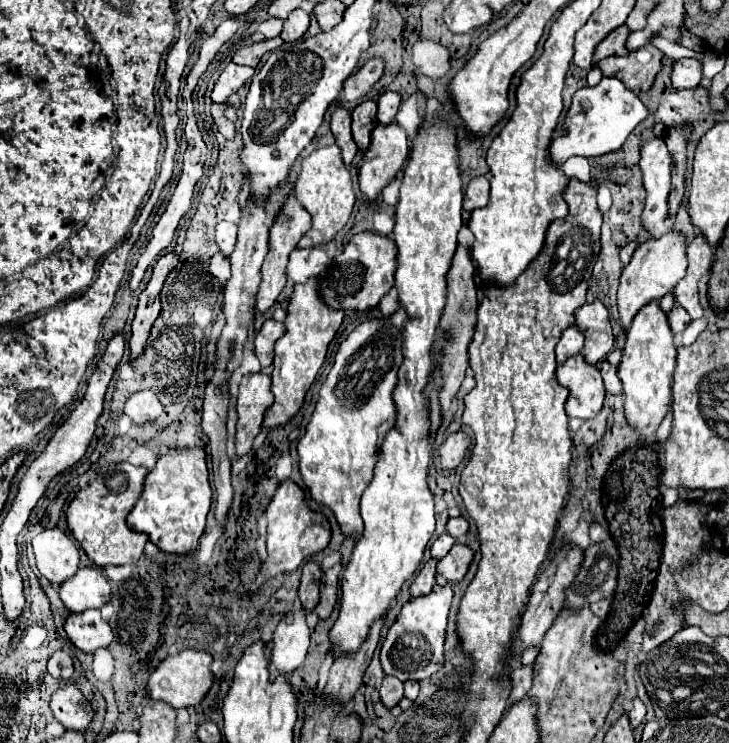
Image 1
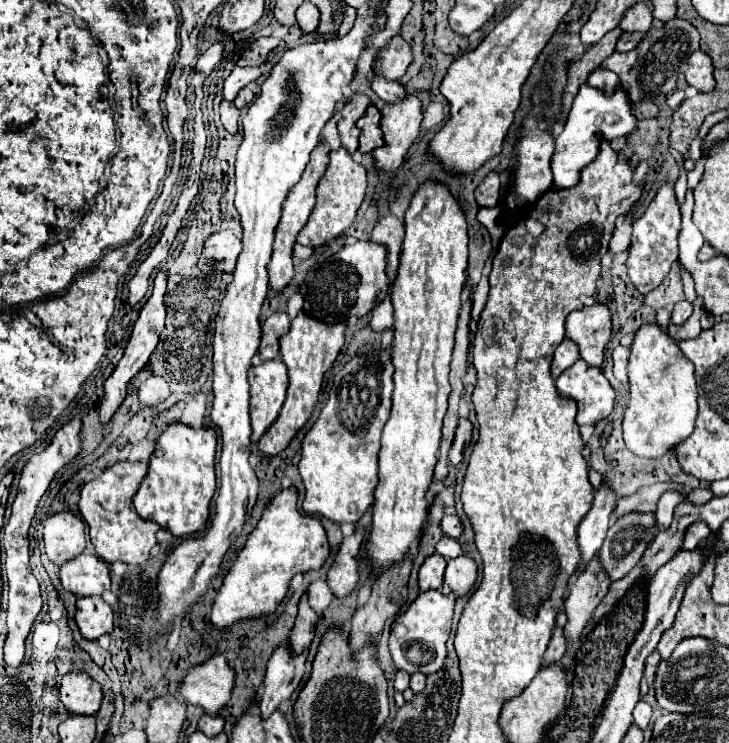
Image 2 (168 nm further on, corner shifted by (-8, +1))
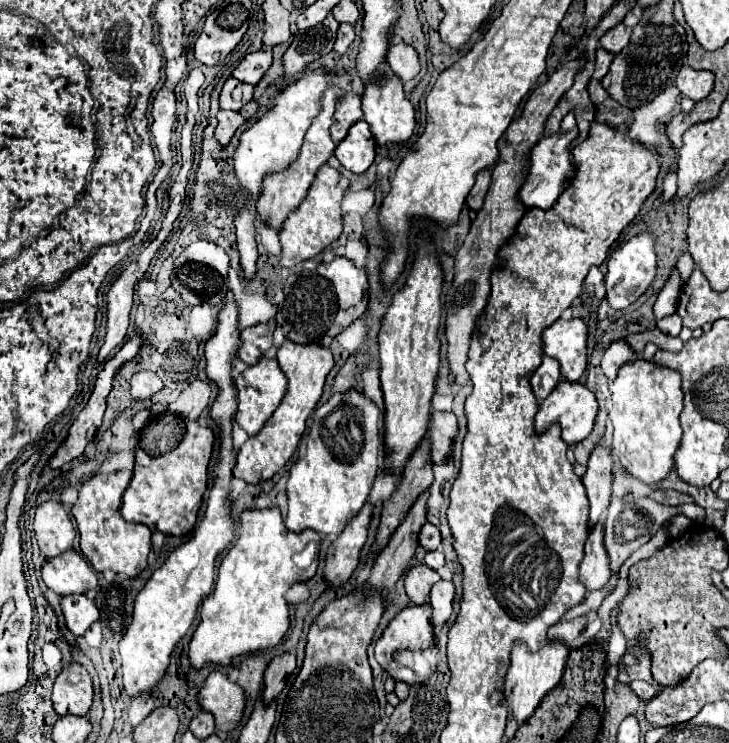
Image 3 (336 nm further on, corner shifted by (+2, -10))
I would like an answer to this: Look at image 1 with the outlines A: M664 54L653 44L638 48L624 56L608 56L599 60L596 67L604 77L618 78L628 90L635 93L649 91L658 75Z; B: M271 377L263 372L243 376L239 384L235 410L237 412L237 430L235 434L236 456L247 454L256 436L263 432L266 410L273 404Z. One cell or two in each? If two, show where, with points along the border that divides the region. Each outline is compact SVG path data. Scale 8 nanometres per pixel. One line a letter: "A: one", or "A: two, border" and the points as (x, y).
A: one
B: one

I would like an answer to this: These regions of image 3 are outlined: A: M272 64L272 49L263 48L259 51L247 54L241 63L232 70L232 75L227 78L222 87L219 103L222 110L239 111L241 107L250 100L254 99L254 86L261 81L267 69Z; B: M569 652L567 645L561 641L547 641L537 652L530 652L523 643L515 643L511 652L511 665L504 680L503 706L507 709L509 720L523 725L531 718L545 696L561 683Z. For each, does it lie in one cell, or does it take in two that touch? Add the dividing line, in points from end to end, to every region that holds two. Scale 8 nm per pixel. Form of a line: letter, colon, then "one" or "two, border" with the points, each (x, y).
A: two, border (232, 74), (237, 79), (249, 83), (253, 87)
B: one

